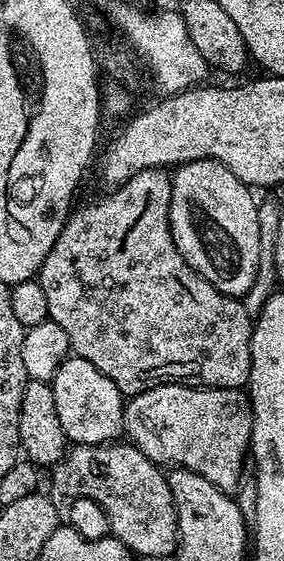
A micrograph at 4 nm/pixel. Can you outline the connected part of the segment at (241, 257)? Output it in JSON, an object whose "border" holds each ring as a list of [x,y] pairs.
{"border":[[[211,158],[183,163],[171,175],[171,180],[172,203],[168,222],[172,226],[172,239],[178,252],[205,280],[214,284],[218,292],[228,294],[231,298],[245,295],[255,284],[256,273],[259,272],[258,202],[252,199],[253,191],[242,180],[238,180],[234,172]]]}

